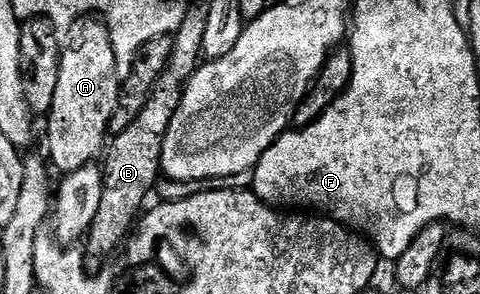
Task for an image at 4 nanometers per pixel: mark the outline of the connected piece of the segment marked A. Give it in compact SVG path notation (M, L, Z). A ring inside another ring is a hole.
M96 18L81 19L75 36L76 41L60 53L58 90L54 90L52 109L46 114L47 159L53 169L60 170L63 175L80 170L101 157L110 136L112 116L119 109L122 95L122 79L116 69L114 46L106 24Z

